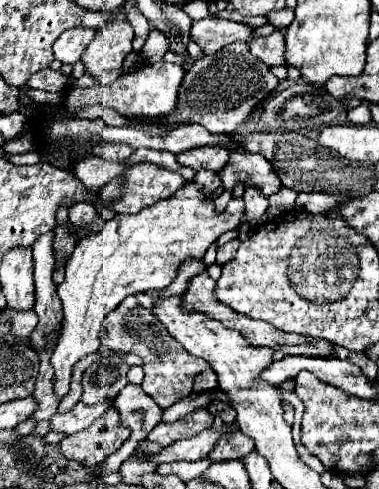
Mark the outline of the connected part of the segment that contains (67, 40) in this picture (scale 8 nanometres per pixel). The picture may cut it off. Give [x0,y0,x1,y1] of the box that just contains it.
[54,27,96,65]

